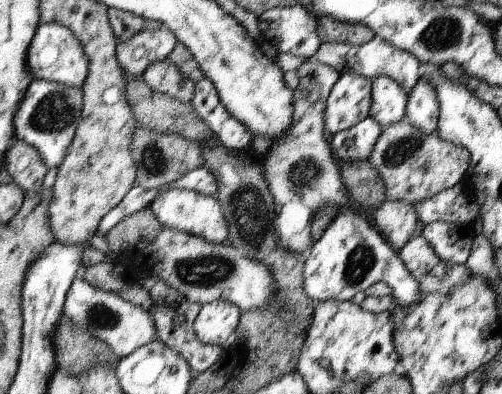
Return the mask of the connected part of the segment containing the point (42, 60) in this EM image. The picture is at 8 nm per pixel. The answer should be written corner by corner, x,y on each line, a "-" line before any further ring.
58,22
40,24
29,46
28,66
34,79
54,81
72,88
84,86
89,78
89,57
77,35
66,25

